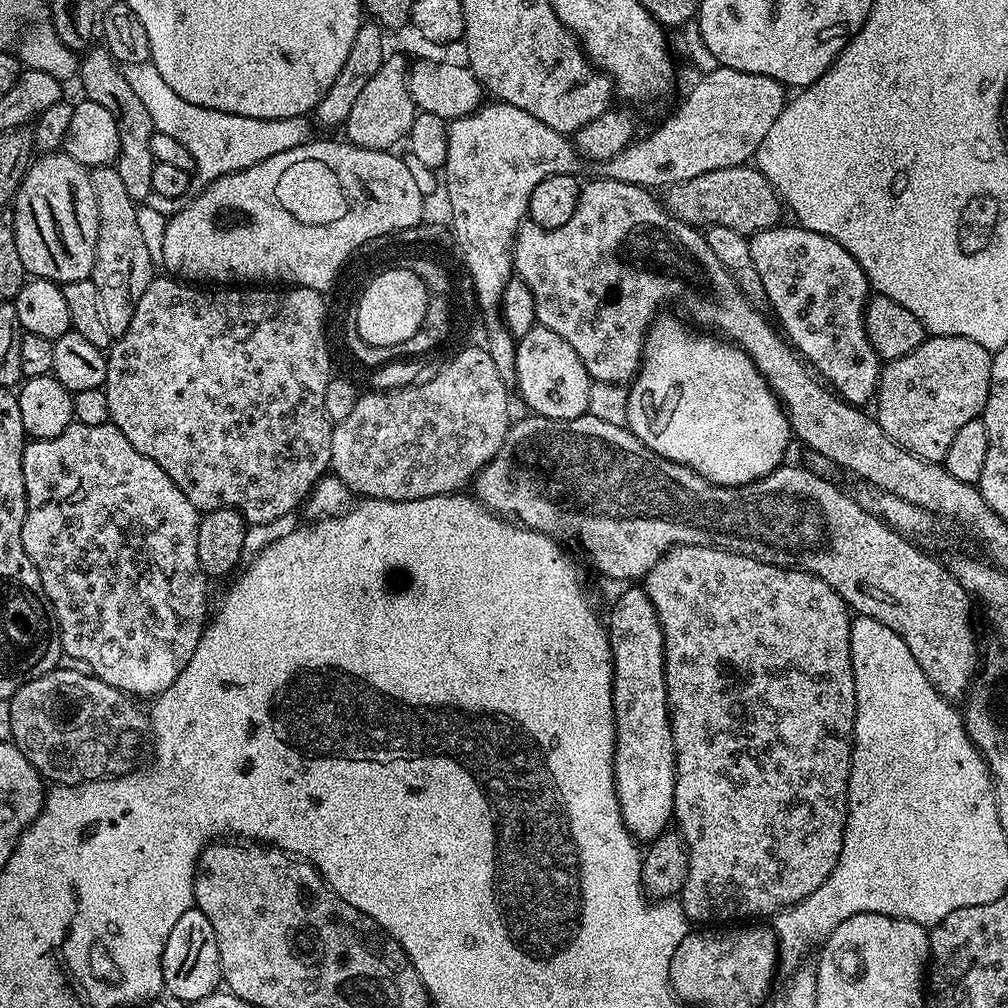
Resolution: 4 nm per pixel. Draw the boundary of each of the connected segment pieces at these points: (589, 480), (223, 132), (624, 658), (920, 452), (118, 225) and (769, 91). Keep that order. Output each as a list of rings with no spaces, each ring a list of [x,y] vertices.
[[[528,414],[525,417],[525,420],[520,420],[517,424],[515,421],[509,427],[498,454],[494,454],[492,461],[475,478],[474,495],[488,511],[495,512],[501,518],[515,518],[523,527],[533,528],[535,532],[551,533],[553,531],[551,518],[540,516],[541,496],[550,507],[557,508],[561,512],[561,526],[570,535],[580,539],[580,544],[588,551],[593,566],[602,575],[609,576],[612,580],[639,581],[671,548],[677,548],[679,544],[709,544],[712,548],[723,548],[725,552],[752,556],[767,564],[777,564],[783,568],[801,568],[804,572],[813,572],[815,576],[825,580],[848,603],[849,609],[856,616],[874,618],[878,622],[882,622],[882,626],[890,626],[890,630],[894,630],[894,634],[898,634],[898,638],[902,638],[906,642],[906,646],[910,646],[910,654],[914,654],[914,662],[918,662],[918,666],[922,666],[926,678],[945,700],[956,702],[958,699],[957,701],[959,701],[969,691],[970,685],[973,683],[973,681],[971,682],[972,675],[976,672],[976,663],[979,665],[982,660],[982,648],[976,645],[976,632],[972,629],[973,601],[970,599],[968,591],[956,581],[954,574],[950,574],[950,570],[941,561],[939,564],[934,557],[919,552],[912,545],[915,543],[909,537],[900,535],[889,524],[883,524],[874,514],[862,510],[862,506],[858,506],[855,495],[848,493],[847,496],[838,485],[823,480],[818,473],[811,472],[808,468],[795,468],[791,462],[776,468],[760,480],[727,488],[721,484],[710,482],[702,474],[690,470],[684,464],[670,462],[666,458],[654,454],[654,450],[650,450],[650,446],[643,444],[627,426],[614,426],[611,422],[602,422],[602,418],[594,418],[587,414],[569,420],[555,420],[535,414]]]
[[[147,64],[123,65],[126,82],[138,94],[142,106],[150,113],[150,122],[158,132],[185,134],[184,132],[200,132],[204,140],[220,140],[220,152],[224,156],[236,156],[236,164],[247,166],[266,162],[266,158],[274,158],[274,154],[282,154],[286,150],[294,150],[294,146],[307,144],[313,135],[314,124],[308,116],[294,118],[246,118],[242,114],[226,114],[222,110],[210,110],[206,106],[194,106],[186,102],[186,98],[178,98],[166,82],[162,82],[162,74],[158,74],[158,66]]]
[[[628,586],[624,593],[612,604],[612,613],[606,616],[608,629],[608,641],[612,647],[612,701],[614,702],[614,718],[616,719],[616,749],[612,759],[614,770],[614,782],[616,783],[616,797],[620,803],[620,813],[628,831],[640,842],[651,842],[657,836],[661,836],[669,827],[674,813],[674,782],[676,781],[676,751],[674,750],[674,738],[672,737],[672,719],[668,717],[668,691],[666,690],[666,674],[664,673],[664,635],[662,626],[658,622],[658,614],[654,610],[654,602],[644,592],[643,587]]]
[[[928,336],[910,354],[887,361],[880,370],[874,415],[898,446],[923,460],[943,461],[950,442],[966,422],[983,417],[990,394],[993,353],[957,336]]]
[[[115,166],[93,168],[88,177],[94,186],[94,198],[98,198],[98,246],[94,250],[94,270],[90,279],[98,286],[106,330],[115,338],[130,326],[130,318],[134,318],[134,310],[138,310],[138,298],[146,294],[146,286],[150,286],[154,278],[154,262],[138,227],[137,201],[126,194],[126,186],[122,178],[118,178]]]
[[[719,66],[712,72],[703,73],[699,78],[701,80],[689,90],[688,97],[677,106],[673,116],[666,117],[645,140],[637,139],[614,154],[612,160],[603,161],[603,175],[607,179],[636,184],[639,188],[649,190],[664,190],[673,184],[698,178],[698,174],[710,174],[710,170],[748,164],[755,157],[758,146],[762,146],[762,138],[766,138],[770,126],[774,126],[774,118],[782,114],[786,103],[784,85],[762,74],[746,74],[742,70]]]

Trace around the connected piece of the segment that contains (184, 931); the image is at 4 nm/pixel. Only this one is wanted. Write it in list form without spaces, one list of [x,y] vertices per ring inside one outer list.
[[[194,906],[186,910],[186,914],[174,922],[174,930],[170,930],[170,938],[166,938],[166,950],[162,950],[162,978],[164,992],[185,1002],[206,998],[221,987],[218,938],[214,926],[210,926],[210,918],[206,918],[200,908]]]

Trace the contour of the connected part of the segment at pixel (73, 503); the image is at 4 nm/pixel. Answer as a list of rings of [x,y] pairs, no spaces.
[[[73,422],[66,430],[62,430],[62,434],[58,434],[58,438],[29,439],[22,454],[22,478],[26,482],[26,518],[22,522],[22,546],[26,554],[30,554],[30,562],[34,562],[34,566],[40,571],[46,598],[52,603],[56,625],[60,628],[63,655],[72,659],[69,661],[79,662],[81,665],[89,664],[84,666],[90,669],[91,675],[133,698],[159,696],[170,687],[174,678],[178,678],[178,674],[182,674],[186,662],[190,662],[190,654],[194,654],[210,616],[210,580],[198,562],[198,526],[201,513],[192,505],[190,498],[186,498],[186,494],[182,494],[182,490],[174,486],[170,474],[166,474],[166,470],[162,470],[158,462],[146,458],[146,454],[138,454],[138,450],[134,450],[134,446],[126,442],[126,438],[111,422],[102,426],[86,426]]]

